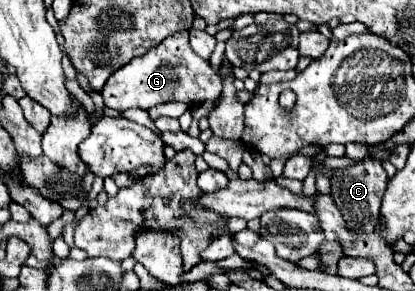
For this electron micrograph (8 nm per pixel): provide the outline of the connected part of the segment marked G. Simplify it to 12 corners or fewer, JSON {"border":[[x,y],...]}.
{"border":[[173,34],[121,66],[107,108],[221,96],[221,78]]}

